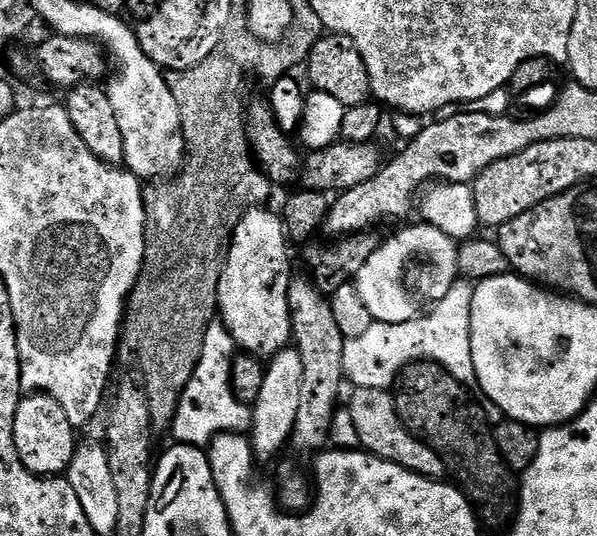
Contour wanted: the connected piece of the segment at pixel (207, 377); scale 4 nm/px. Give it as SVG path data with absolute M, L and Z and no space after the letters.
M214 322L208 327L202 342L202 358L198 358L198 366L194 366L194 374L190 382L186 382L186 390L182 390L178 410L172 419L170 435L175 443L204 448L218 434L243 433L251 425L252 408L236 397L236 391L232 389L232 359L237 355L234 338L224 323Z

